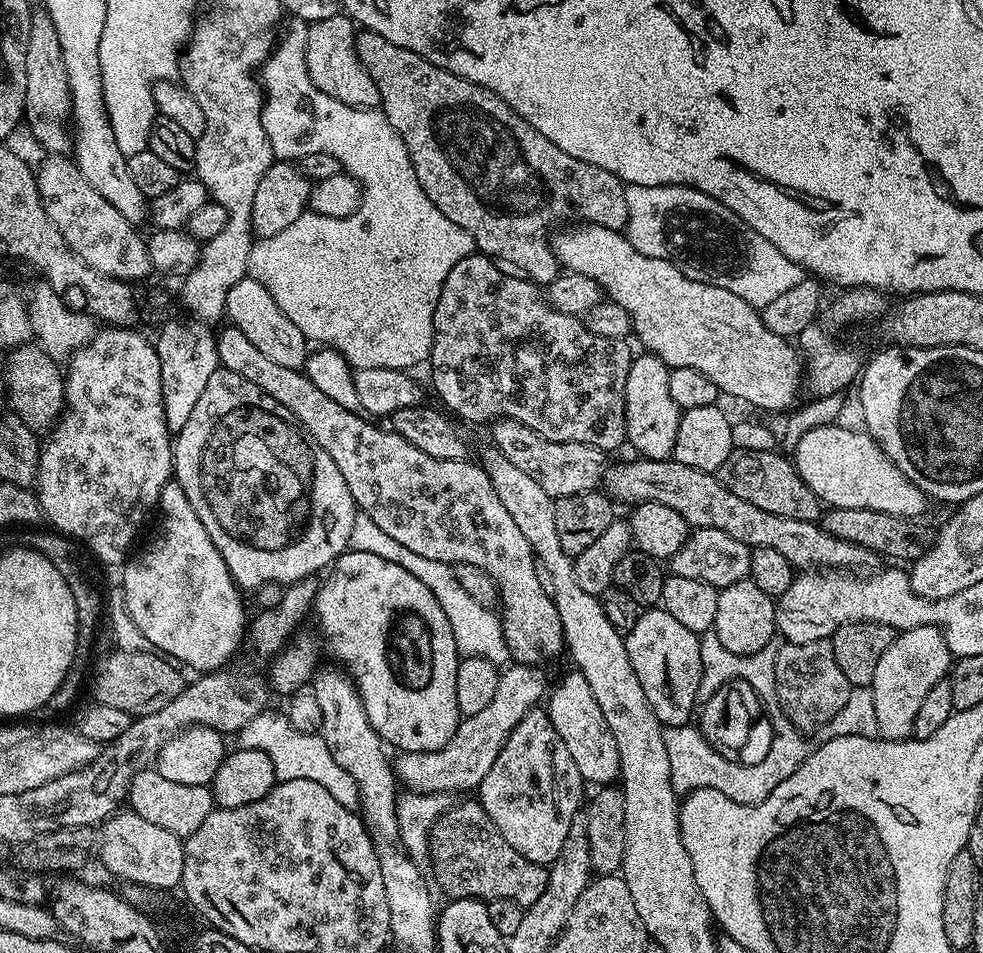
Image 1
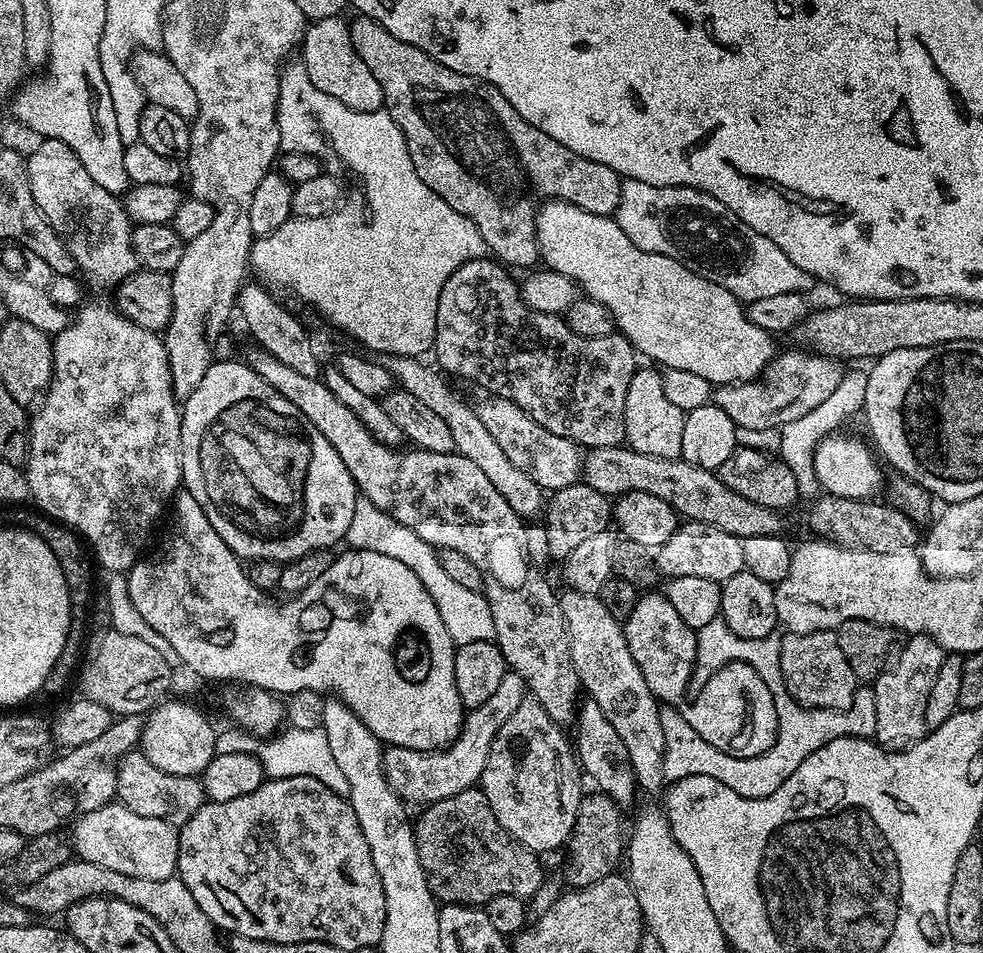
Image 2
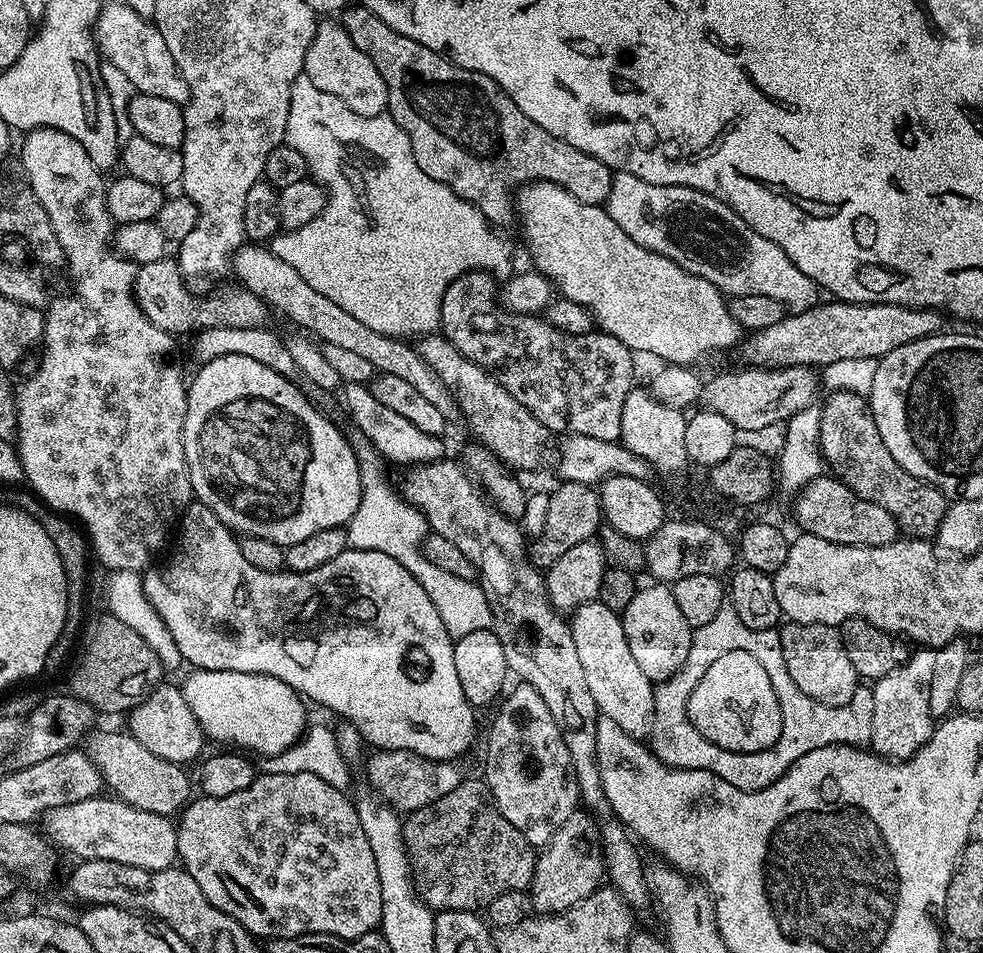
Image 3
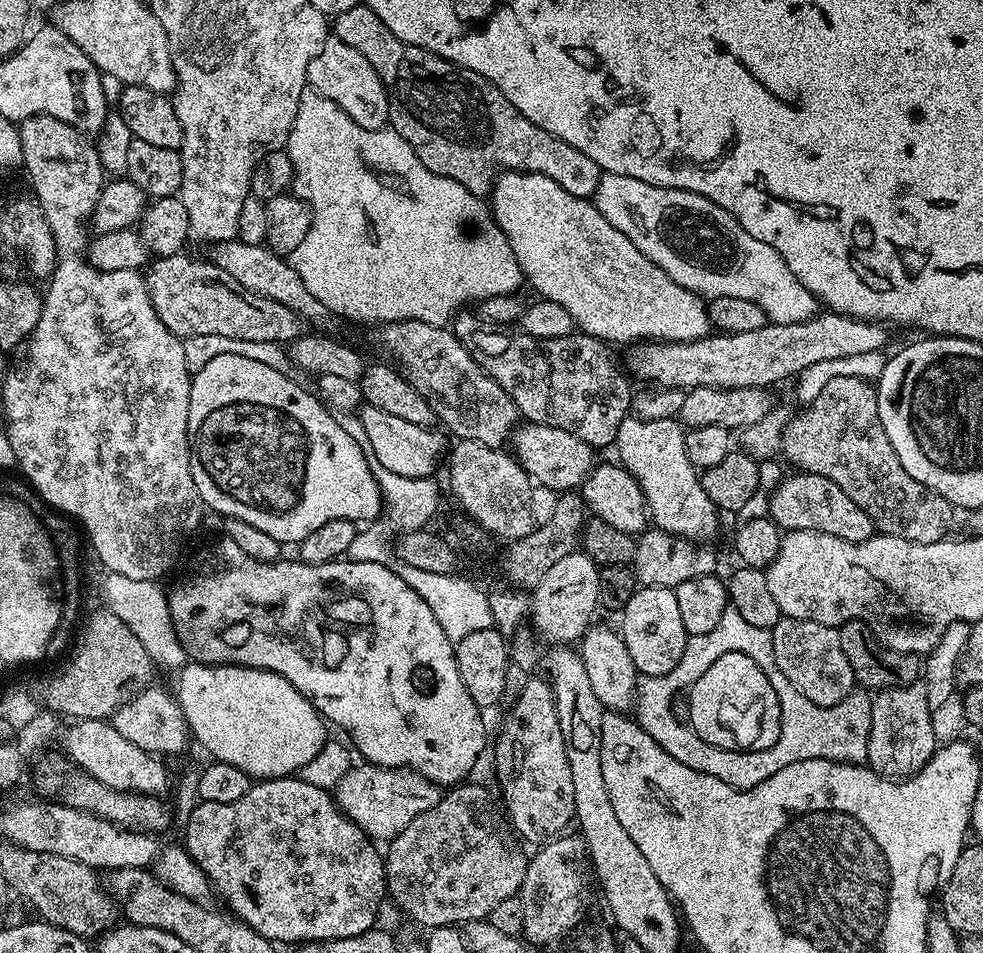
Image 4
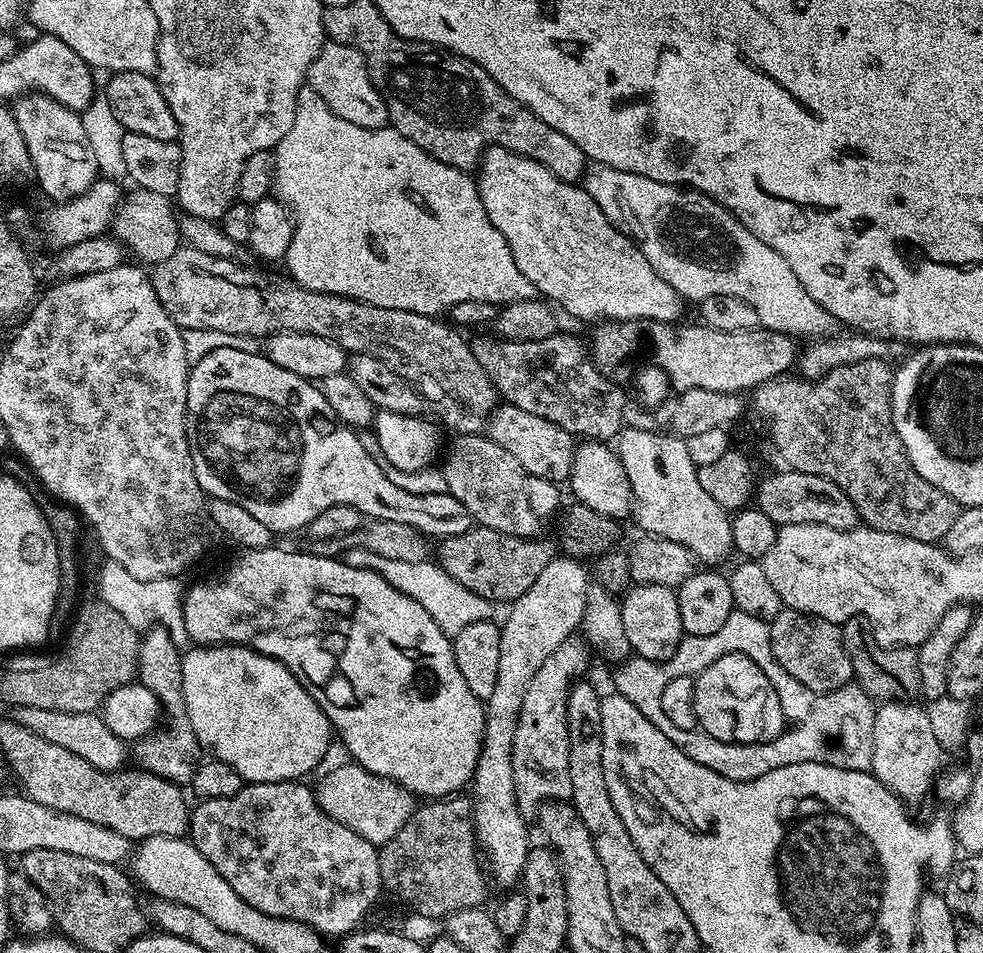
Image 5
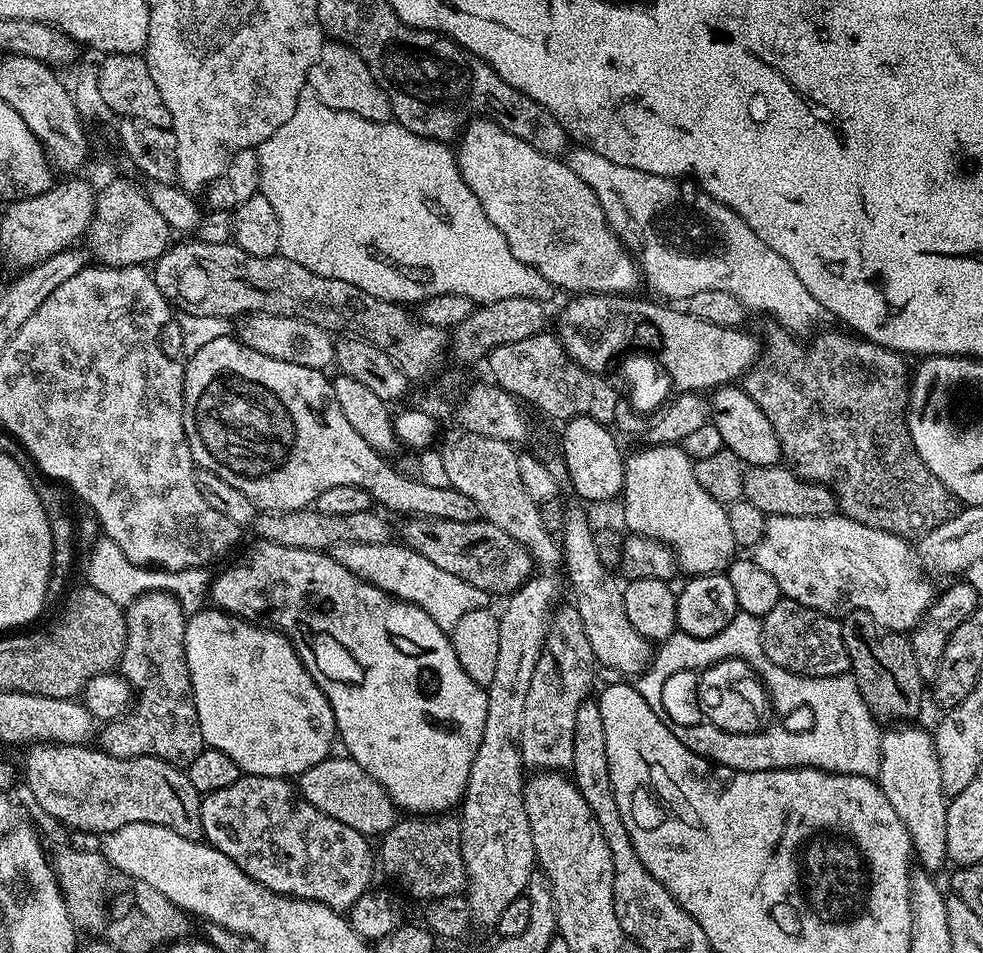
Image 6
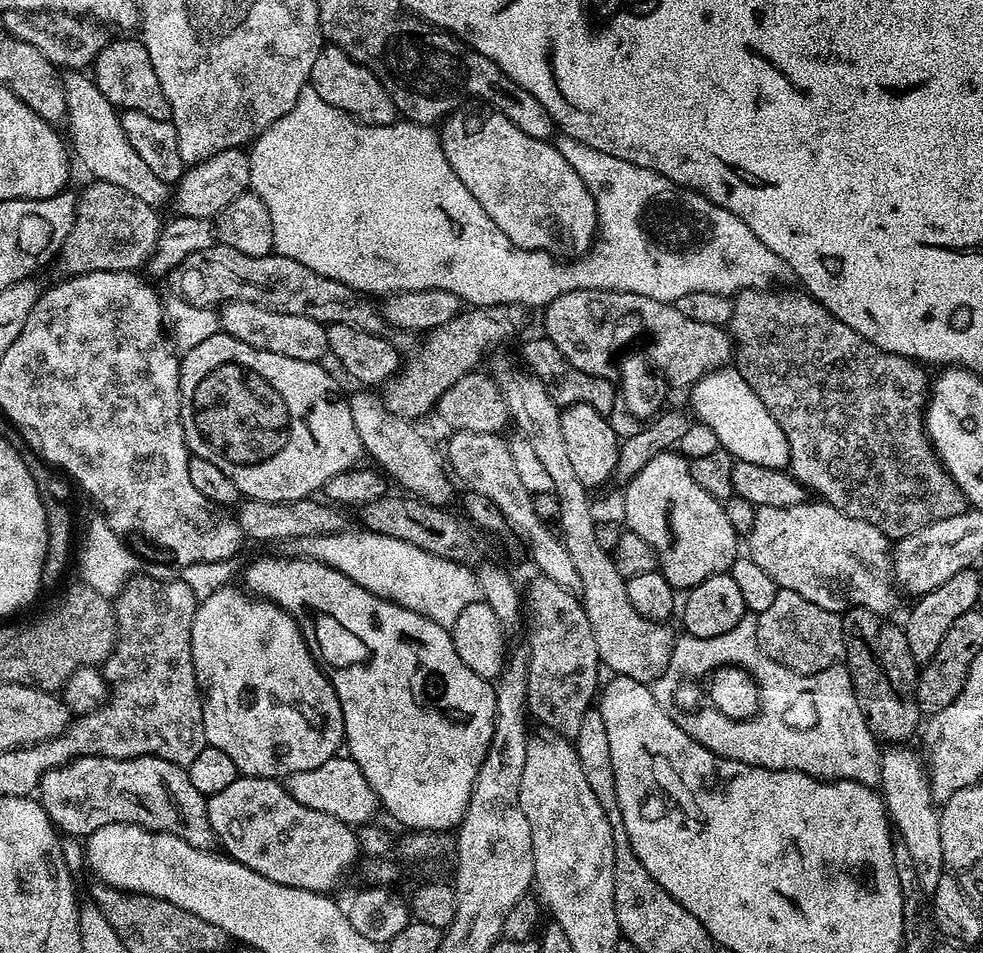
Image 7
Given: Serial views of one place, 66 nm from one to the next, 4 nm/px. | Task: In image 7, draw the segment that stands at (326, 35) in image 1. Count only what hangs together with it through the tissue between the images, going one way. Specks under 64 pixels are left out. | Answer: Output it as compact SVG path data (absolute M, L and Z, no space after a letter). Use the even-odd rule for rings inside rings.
M321 47L318 58L314 58L310 86L314 90L318 90L321 98L330 102L330 106L350 114L352 119L359 120L362 124L386 126L397 123L396 107L390 94L386 94L382 82L378 82L378 78L374 78L374 74L370 70L366 70L366 66L351 60L340 48Z

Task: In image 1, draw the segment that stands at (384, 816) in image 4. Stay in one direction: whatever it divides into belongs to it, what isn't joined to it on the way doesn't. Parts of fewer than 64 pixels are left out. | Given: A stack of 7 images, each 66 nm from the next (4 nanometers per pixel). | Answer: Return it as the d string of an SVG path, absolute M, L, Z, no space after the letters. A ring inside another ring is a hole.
M513 663L507 665L500 673L498 685L497 685L497 692L494 693L494 699L485 707L483 710L478 710L477 714L465 716L461 719L459 726L457 726L455 730L455 734L451 736L450 742L446 744L440 751L424 751L424 752L400 752L395 760L393 761L393 772L396 774L397 781L407 790L411 792L417 792L420 795L439 795L444 796L446 792L464 792L460 794L466 794L468 790L475 791L479 784L482 782L482 779L489 773L490 768L494 764L496 758L498 758L498 754L501 753L502 746L505 745L506 738L509 737L510 733L514 726L518 724L525 717L532 707L535 707L545 695L546 687L544 688L544 682L546 680L544 674L544 670L537 665L529 665L529 664L518 664Z

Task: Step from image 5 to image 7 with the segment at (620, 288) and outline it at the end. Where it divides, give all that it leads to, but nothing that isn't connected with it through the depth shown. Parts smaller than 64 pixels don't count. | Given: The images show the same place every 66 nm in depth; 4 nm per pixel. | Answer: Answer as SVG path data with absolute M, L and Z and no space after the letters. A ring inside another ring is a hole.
M460 110L453 112L439 125L440 149L446 154L446 162L450 162L454 174L458 174L458 178L462 178L462 186L466 186L466 190L470 190L470 194L474 194L478 206L482 206L482 210L486 210L486 214L490 214L490 222L494 222L494 226L498 226L498 230L502 230L502 234L506 234L506 238L515 248L524 248L528 252L546 252L553 258L559 258L559 256L579 258L585 255L598 236L594 198L590 194L590 190L586 190L582 178L578 178L578 174L574 174L574 166L570 166L570 162L566 158L562 158L555 143L530 138L530 134L522 134L522 130L518 130L518 126L514 126L514 122L510 122L510 118L506 118L501 112L495 110L489 111L487 113L489 116L479 116L476 112L468 112L463 116L462 113L463 111Z

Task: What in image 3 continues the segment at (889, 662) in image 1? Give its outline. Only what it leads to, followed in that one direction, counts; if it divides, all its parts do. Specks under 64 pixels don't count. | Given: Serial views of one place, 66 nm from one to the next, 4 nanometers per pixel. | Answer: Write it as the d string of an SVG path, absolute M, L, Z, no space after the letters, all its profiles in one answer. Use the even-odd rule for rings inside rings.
M917 647L898 670L890 670L871 685L874 698L874 726L870 730L870 748L885 760L908 760L924 745L934 731L930 714L930 678L934 674L935 651Z

